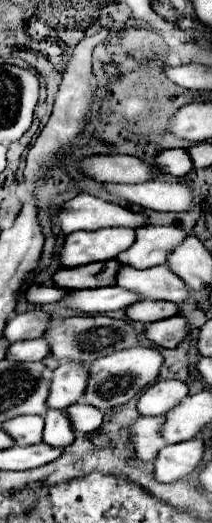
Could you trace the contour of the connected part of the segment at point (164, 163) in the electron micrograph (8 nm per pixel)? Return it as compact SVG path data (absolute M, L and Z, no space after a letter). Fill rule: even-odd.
M167 149L167 151L159 153L157 155L157 167L175 175L175 177L183 177L195 169L187 149Z

